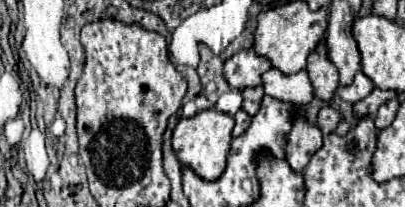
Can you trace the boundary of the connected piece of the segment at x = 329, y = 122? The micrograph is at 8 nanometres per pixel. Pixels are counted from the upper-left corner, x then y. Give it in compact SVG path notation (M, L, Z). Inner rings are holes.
M325 105L325 107L319 111L317 125L319 125L319 129L323 131L323 135L329 135L329 133L333 133L333 131L337 129L339 121L343 121L343 115L341 115L337 109L333 109L333 107Z

